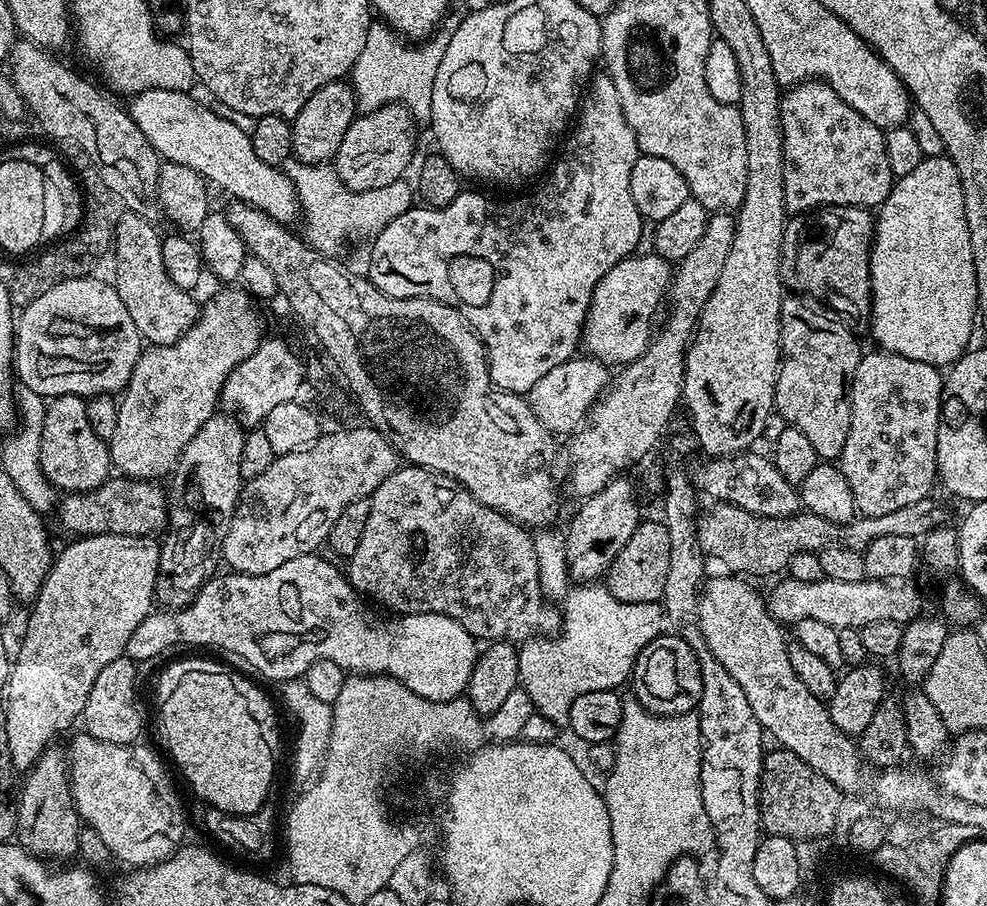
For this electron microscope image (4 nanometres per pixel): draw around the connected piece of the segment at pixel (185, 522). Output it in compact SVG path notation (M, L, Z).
M213 414L206 423L198 430L198 434L194 434L194 438L190 438L190 442L182 450L182 454L176 459L176 467L172 469L170 473L170 481L172 485L167 485L166 495L168 498L168 522L166 525L166 531L162 536L162 543L160 544L160 571L158 573L158 579L156 582L156 595L155 599L160 600L165 609L175 610L177 608L184 608L189 601L198 595L200 588L208 580L211 580L213 576L217 575L218 568L216 568L216 560L218 564L218 557L220 556L220 543L224 541L224 535L226 530L230 526L232 521L232 515L236 509L236 504L240 500L240 489L242 487L242 481L240 479L240 463L242 462L242 446L244 445L244 438L246 435L245 425L241 424L239 419L232 414L224 414L228 416L220 416L221 414Z

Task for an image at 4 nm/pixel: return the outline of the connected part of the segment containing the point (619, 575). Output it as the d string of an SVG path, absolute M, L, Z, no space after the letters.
M641 519L640 525L630 534L630 540L606 573L606 587L619 602L654 603L664 599L666 570L670 570L670 534L659 519Z

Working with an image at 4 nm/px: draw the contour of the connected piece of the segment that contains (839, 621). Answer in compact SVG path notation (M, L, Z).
M784 578L784 581L781 582L780 585L777 586L776 589L772 592L772 600L770 596L770 614L774 619L779 620L781 625L791 626L796 623L797 620L801 620L802 618L818 618L818 622L826 622L826 626L834 626L837 629L844 627L852 627L860 629L862 626L866 626L866 622L878 622L879 620L895 620L897 622L907 622L910 620L917 619L918 613L916 612L920 608L920 600L916 597L916 592L912 588L900 588L904 586L897 586L892 582L885 582L883 580L869 580L867 578L859 580L858 582L838 582L837 580L830 580L827 578L823 578L814 582L805 582L793 580L791 578Z

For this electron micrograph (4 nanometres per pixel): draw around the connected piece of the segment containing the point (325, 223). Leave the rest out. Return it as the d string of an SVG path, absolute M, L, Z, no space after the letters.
M289 158L284 161L282 170L290 178L292 188L296 192L296 203L299 211L304 216L304 232L303 239L315 248L317 252L332 258L337 254L336 251L347 242L348 236L368 236L380 231L386 227L389 222L387 215L380 216L380 198L382 198L381 190L366 190L365 192L355 192L350 190L342 182L342 178L338 178L335 167L331 163L327 164L303 164L301 160Z

